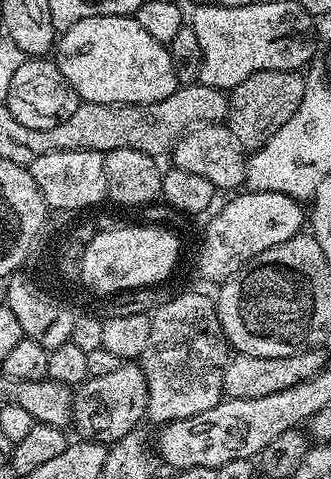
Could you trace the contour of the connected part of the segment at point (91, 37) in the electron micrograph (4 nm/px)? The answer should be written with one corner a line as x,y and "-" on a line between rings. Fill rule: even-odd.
88,16
80,20
80,24
72,24
72,28
61,31
57,39
56,61
64,80
72,84
79,99
84,102
113,106
119,102
129,102
135,106
147,106
156,100
164,100
164,96
172,96
180,85
172,68
167,43
152,40
152,36
148,36
148,32
144,32
132,16

